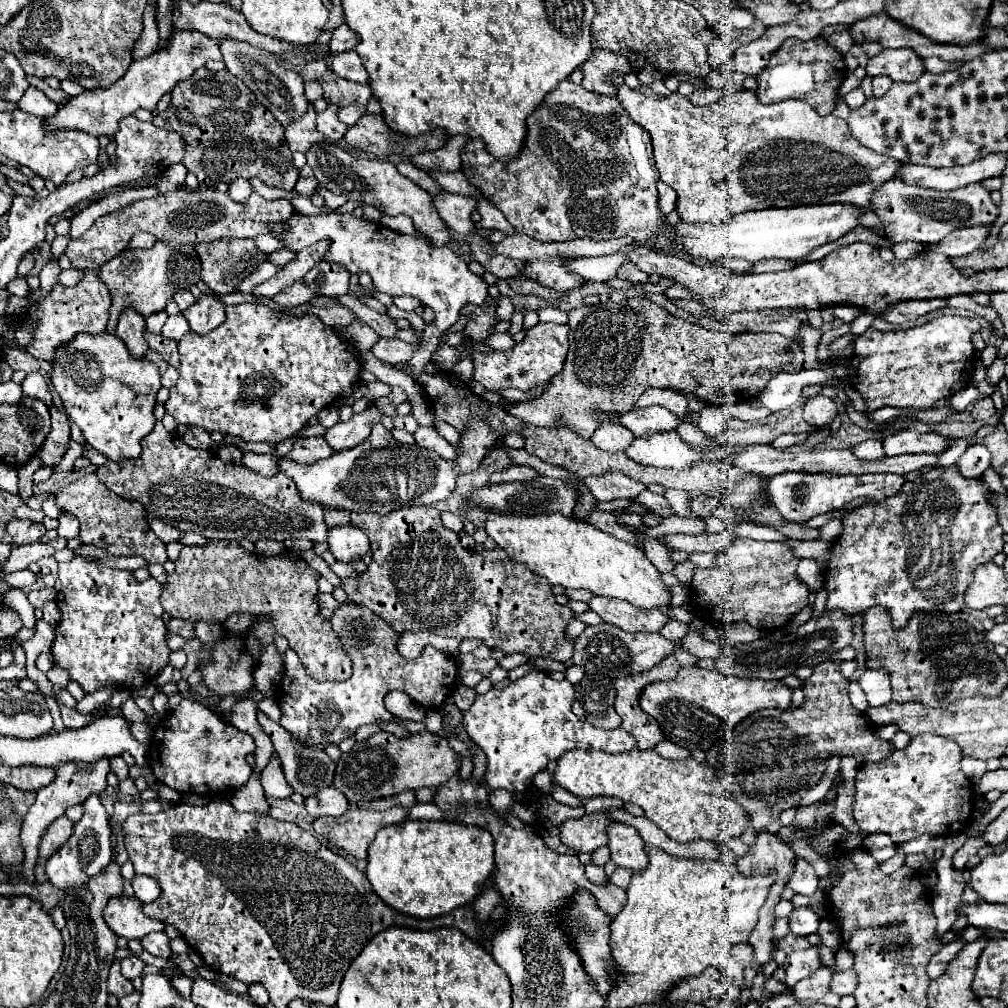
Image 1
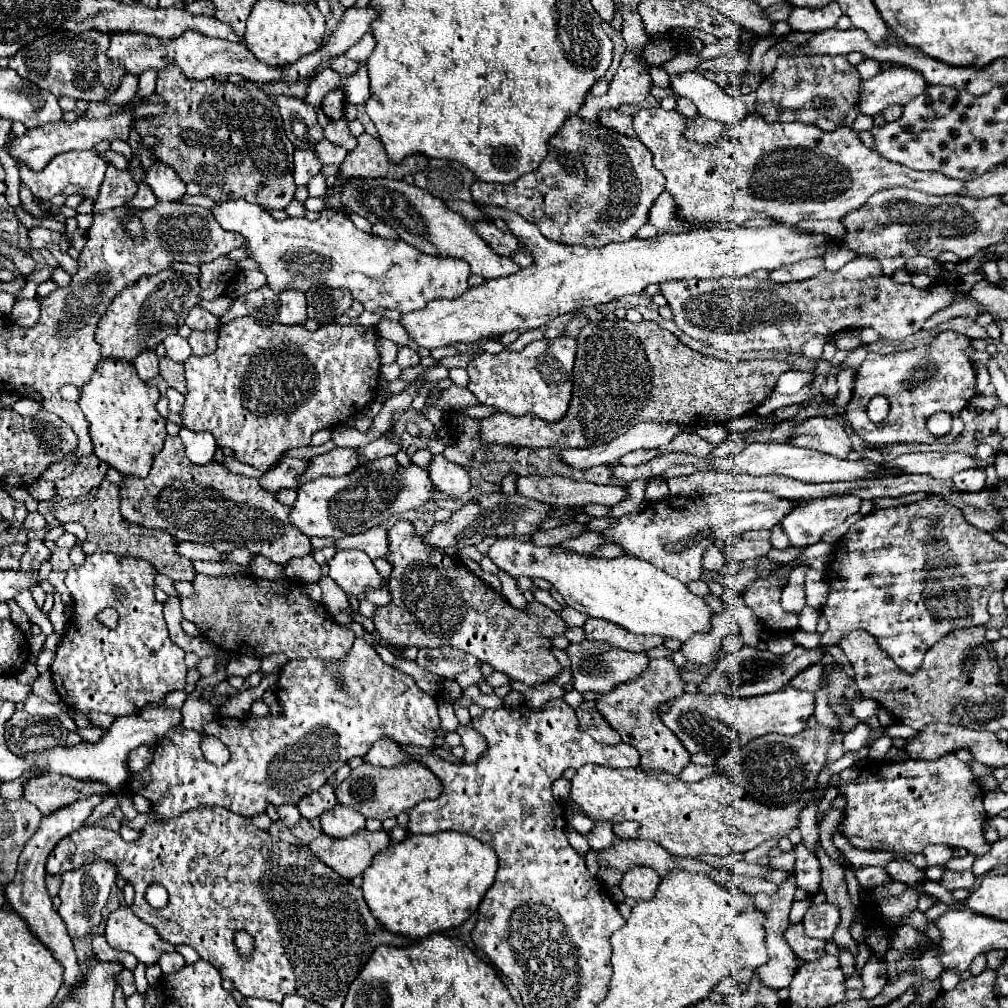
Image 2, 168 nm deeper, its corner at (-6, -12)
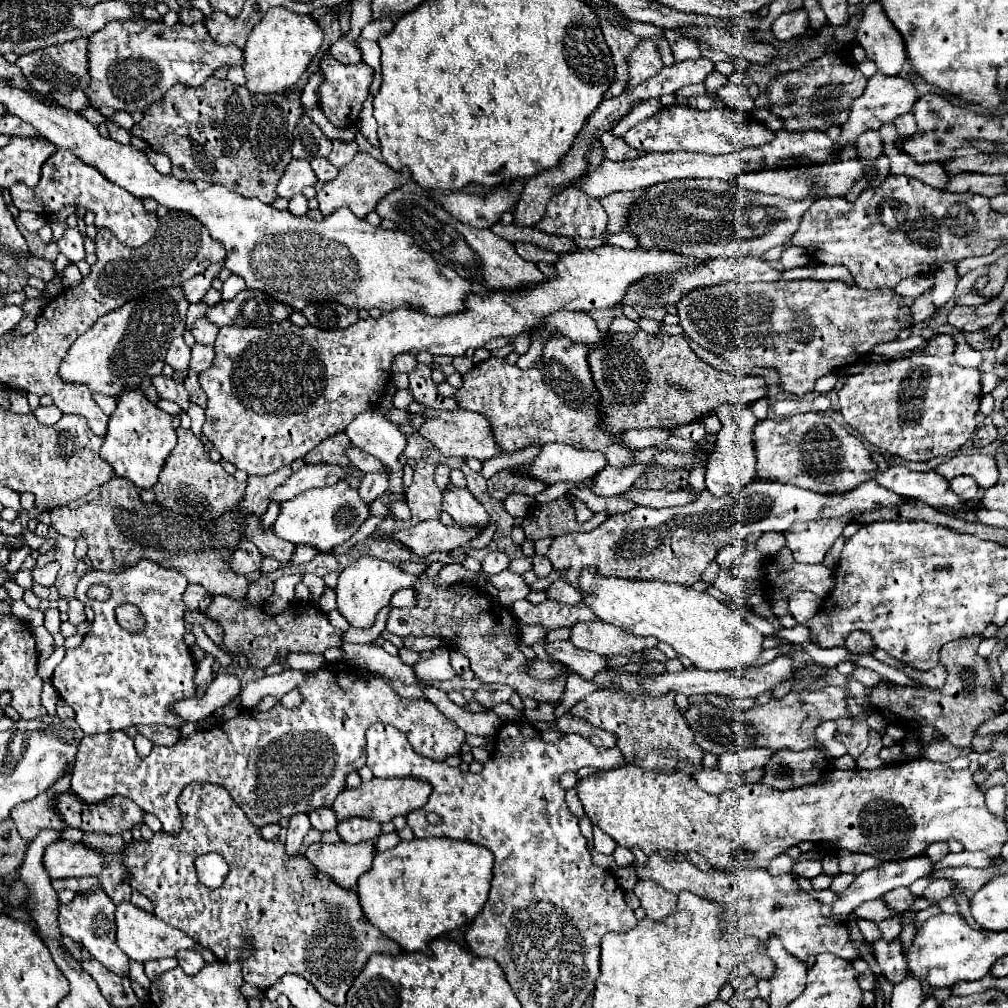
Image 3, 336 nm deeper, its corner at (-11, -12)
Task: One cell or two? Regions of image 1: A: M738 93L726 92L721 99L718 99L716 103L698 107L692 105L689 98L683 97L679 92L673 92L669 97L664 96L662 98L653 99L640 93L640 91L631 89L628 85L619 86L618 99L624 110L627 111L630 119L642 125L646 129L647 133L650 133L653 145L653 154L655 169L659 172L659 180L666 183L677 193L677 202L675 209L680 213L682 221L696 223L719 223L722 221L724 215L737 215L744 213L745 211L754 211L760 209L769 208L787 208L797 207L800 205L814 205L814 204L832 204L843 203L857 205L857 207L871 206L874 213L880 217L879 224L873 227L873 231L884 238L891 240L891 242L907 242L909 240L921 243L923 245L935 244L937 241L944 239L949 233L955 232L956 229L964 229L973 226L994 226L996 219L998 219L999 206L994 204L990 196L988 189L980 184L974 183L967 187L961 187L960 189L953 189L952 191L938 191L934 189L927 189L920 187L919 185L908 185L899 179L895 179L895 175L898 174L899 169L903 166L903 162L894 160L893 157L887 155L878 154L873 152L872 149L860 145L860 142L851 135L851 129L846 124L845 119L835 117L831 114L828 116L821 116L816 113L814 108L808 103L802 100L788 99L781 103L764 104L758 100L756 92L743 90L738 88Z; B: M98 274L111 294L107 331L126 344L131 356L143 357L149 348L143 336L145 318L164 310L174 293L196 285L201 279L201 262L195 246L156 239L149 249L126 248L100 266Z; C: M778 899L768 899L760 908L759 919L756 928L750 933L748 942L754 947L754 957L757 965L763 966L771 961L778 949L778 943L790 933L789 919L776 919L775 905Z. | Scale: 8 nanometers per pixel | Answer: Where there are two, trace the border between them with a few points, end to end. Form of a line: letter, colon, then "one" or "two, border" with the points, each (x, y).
A: two, border (894, 178), (886, 180), (872, 194), (869, 205)
B: two, border (145, 317), (130, 307), (125, 307), (118, 315), (114, 329), (115, 332)
C: two, border (776, 919), (772, 927), (772, 943), (775, 948)

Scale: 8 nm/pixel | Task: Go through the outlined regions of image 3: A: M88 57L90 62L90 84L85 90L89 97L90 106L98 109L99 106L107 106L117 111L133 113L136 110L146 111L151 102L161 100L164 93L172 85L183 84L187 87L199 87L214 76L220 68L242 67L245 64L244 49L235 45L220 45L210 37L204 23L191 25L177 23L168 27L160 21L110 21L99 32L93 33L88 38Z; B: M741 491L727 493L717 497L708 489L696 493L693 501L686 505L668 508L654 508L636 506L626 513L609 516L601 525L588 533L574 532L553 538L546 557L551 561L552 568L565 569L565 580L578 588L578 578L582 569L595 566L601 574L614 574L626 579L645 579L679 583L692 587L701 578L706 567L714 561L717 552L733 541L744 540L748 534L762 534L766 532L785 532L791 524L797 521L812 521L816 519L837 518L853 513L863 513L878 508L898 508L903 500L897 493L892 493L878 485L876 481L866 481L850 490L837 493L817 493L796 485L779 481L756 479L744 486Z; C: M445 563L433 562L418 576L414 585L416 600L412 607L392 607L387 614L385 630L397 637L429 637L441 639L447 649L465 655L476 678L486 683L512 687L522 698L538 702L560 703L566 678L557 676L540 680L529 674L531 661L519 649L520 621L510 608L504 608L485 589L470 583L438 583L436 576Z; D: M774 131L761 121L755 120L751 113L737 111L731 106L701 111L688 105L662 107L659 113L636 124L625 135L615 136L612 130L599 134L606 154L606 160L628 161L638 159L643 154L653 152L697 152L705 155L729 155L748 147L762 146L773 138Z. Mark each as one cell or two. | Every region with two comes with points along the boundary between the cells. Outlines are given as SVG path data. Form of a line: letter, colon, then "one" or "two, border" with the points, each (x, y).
A: one
B: one
C: one
D: two, border (622, 136), (629, 144), (646, 152)

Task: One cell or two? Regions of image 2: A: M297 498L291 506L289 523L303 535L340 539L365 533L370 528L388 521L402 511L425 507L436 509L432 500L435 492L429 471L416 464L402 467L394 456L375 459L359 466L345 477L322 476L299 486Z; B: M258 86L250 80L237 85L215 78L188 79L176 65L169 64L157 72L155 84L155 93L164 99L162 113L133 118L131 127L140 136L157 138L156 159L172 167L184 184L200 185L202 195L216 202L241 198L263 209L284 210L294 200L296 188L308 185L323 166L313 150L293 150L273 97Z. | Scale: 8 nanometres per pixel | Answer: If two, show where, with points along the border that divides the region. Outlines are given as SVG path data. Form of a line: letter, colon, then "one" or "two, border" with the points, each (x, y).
A: one
B: two, border (294, 151), (292, 153), (291, 174), (293, 182), (297, 186)

